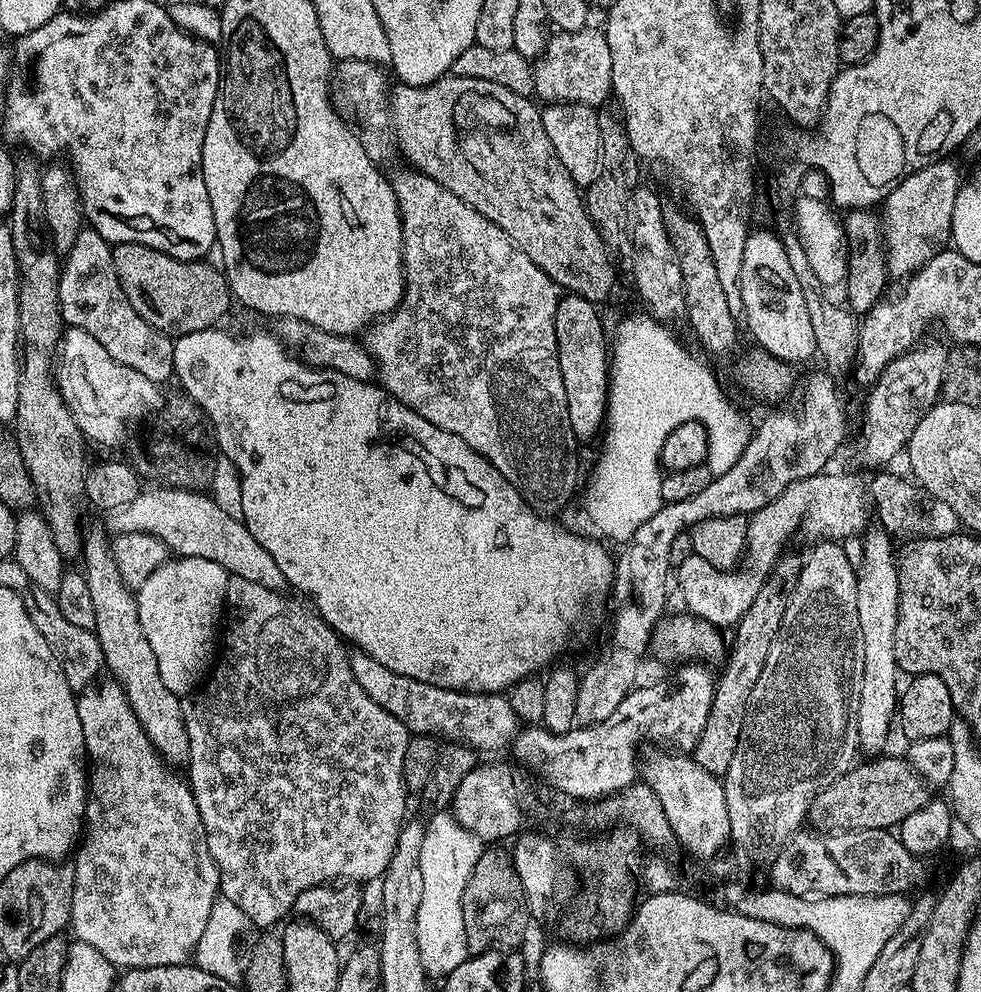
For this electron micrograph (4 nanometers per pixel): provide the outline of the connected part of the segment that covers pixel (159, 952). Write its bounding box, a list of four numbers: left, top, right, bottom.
[70,678,221,970]

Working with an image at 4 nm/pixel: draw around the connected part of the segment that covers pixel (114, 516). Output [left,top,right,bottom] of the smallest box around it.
[106,486,288,592]

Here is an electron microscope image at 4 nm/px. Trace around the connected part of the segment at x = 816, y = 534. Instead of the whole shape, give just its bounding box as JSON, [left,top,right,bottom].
[674,478,865,630]

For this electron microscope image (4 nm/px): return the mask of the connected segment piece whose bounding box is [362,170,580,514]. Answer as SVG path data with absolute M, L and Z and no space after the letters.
M407 170L391 177L392 189L398 198L400 207L400 221L402 222L402 242L404 243L404 296L398 307L373 323L363 333L362 347L372 356L376 363L376 376L380 387L398 402L408 404L410 410L422 414L426 422L434 422L442 430L462 438L466 446L470 446L482 458L489 460L514 486L520 491L532 509L541 514L556 514L559 508L564 508L572 500L576 492L576 479L580 476L580 460L576 457L578 441L574 430L570 430L570 414L566 410L566 386L562 386L562 370L558 362L558 346L556 345L556 308L560 304L556 284L547 276L518 246L514 246L512 239L494 222L482 218L478 210L474 210L462 198L450 194L446 186L434 182L434 178L425 176L423 172Z

